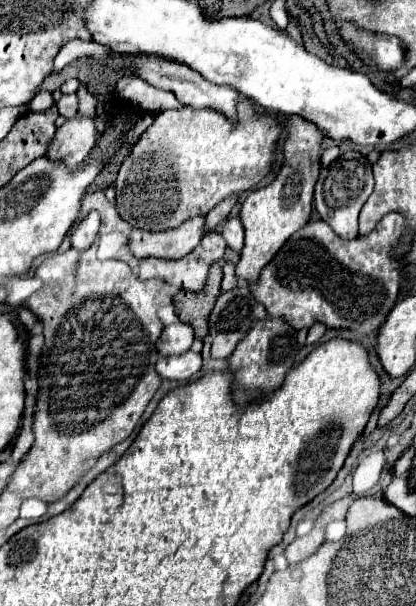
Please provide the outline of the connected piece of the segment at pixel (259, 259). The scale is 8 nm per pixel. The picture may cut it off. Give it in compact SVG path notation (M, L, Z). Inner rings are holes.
M273 113L273 117L277 117L287 131L283 143L285 159L277 177L267 187L251 191L241 205L239 217L245 227L245 247L237 263L237 277L241 281L255 281L261 267L265 267L281 249L281 245L309 221L313 209L313 187L321 169L321 143L325 137L323 131L299 115Z

